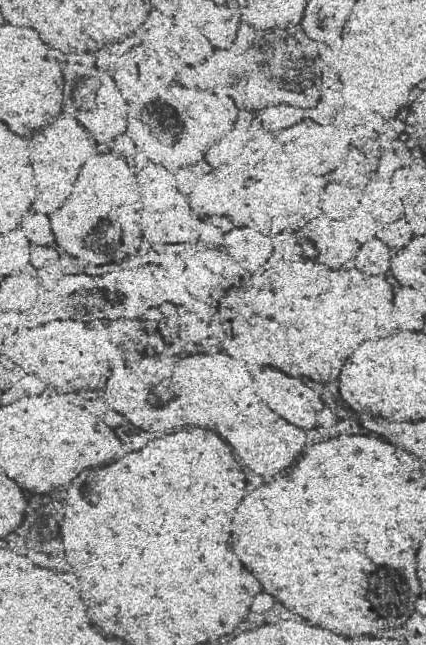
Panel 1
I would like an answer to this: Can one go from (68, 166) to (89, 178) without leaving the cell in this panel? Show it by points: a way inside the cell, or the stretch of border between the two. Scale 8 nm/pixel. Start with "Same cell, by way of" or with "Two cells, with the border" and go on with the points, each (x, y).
Two cells, with the border (49, 216), (67, 202), (67, 198), (69, 198), (73, 188), (77, 185), (83, 164), (85, 164), (93, 150)

